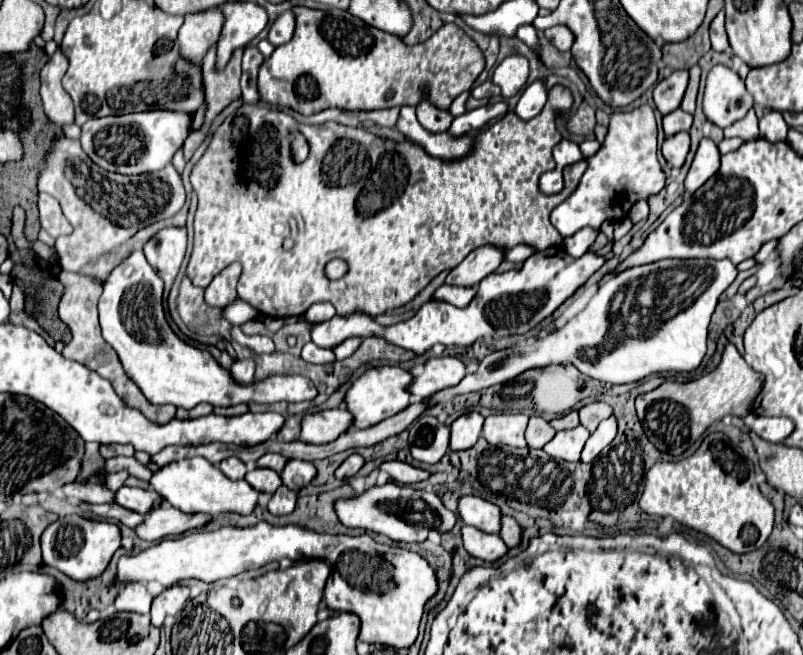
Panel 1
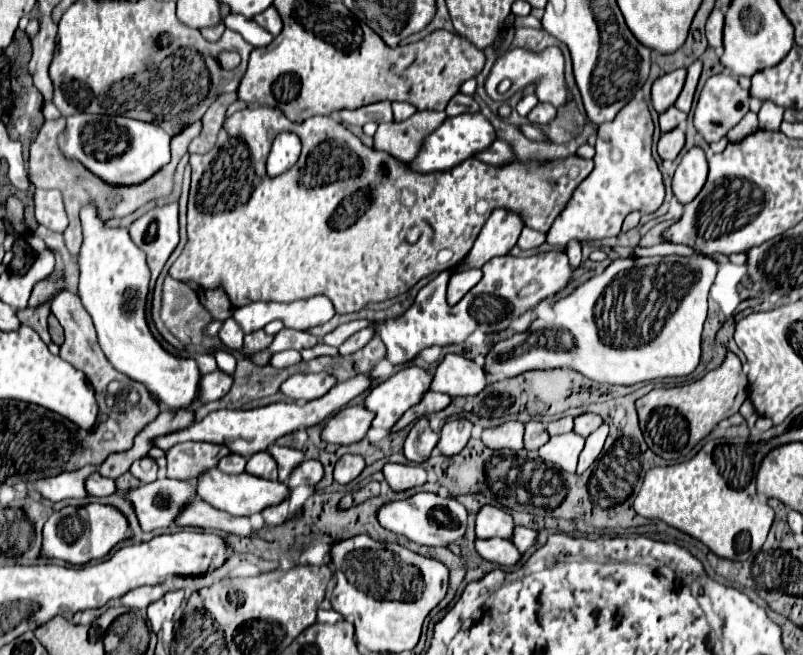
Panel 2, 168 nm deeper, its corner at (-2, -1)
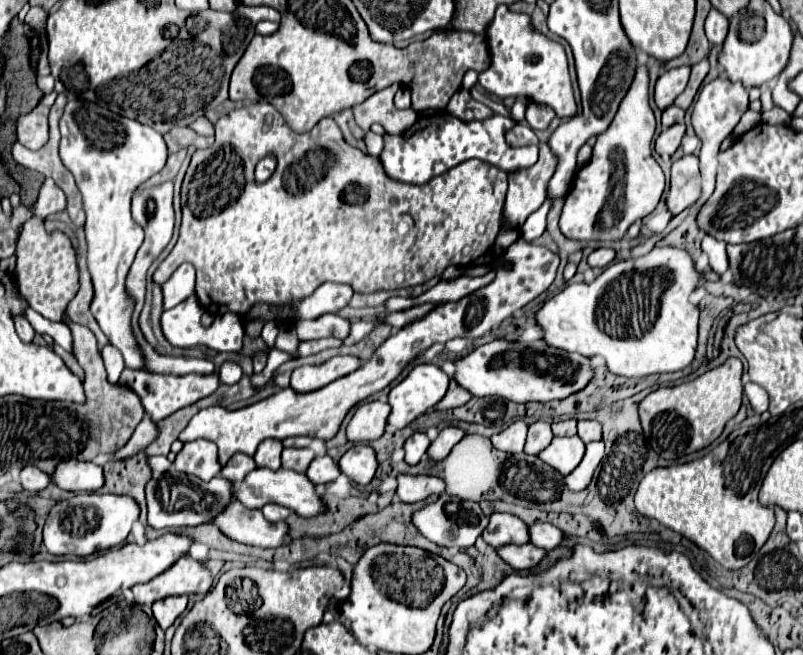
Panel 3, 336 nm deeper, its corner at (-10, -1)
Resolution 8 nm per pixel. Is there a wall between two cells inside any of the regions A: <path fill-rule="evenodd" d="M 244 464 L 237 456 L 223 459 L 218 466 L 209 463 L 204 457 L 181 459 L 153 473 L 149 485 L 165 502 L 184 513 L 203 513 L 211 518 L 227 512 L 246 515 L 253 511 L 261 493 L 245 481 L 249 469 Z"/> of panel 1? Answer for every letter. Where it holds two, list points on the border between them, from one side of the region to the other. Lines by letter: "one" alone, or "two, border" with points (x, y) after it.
A: two, border (218, 466), (230, 479), (244, 480)

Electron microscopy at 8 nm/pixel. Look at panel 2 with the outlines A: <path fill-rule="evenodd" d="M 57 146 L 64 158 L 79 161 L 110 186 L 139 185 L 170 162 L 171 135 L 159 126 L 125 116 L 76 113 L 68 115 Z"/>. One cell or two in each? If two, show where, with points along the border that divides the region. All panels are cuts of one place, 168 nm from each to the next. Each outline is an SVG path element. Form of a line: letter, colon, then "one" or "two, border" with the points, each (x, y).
A: one

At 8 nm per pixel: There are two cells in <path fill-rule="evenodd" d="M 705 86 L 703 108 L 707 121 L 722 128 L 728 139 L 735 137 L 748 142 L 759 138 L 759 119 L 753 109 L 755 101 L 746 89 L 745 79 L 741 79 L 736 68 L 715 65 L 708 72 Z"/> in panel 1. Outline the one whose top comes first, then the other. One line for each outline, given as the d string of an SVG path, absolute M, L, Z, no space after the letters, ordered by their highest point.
M715 65L708 72L705 86L704 114L707 121L719 128L724 129L744 118L755 106L754 98L746 89L745 79L741 79L734 67Z
M750 109L744 118L723 129L724 136L739 138L744 142L759 138L759 119L754 109Z

